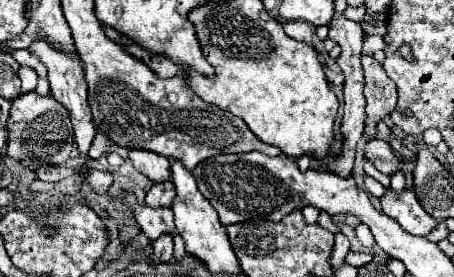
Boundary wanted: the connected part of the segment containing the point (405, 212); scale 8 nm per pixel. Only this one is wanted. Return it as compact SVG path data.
M386 188L386 192L380 198L380 204L382 204L382 212L394 218L410 234L426 236L438 224L418 204L412 188L404 188L400 194L396 194L392 188Z

